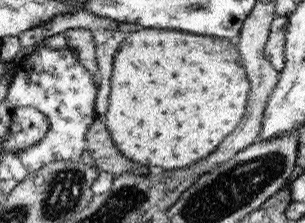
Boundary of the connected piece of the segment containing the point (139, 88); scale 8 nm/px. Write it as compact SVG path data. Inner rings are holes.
M145 28L128 35L114 57L112 93L106 113L108 131L118 151L140 165L160 165L151 168L163 172L208 157L246 113L250 85L240 59L237 47L228 38L200 37L159 28Z

